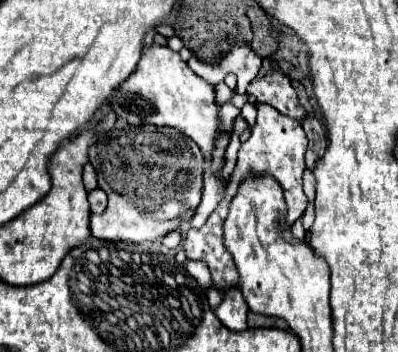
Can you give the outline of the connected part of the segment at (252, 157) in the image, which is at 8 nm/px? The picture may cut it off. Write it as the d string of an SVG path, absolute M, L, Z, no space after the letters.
M256 103L256 109L258 109L258 117L252 127L252 135L246 143L242 143L240 153L238 153L236 179L240 179L240 175L248 175L248 171L272 173L284 189L284 197L288 203L288 223L292 225L304 213L306 203L308 203L308 199L302 191L302 171L306 167L304 153L306 153L308 139L306 139L306 133L302 129L300 121L296 121L288 115L282 115L268 103Z

